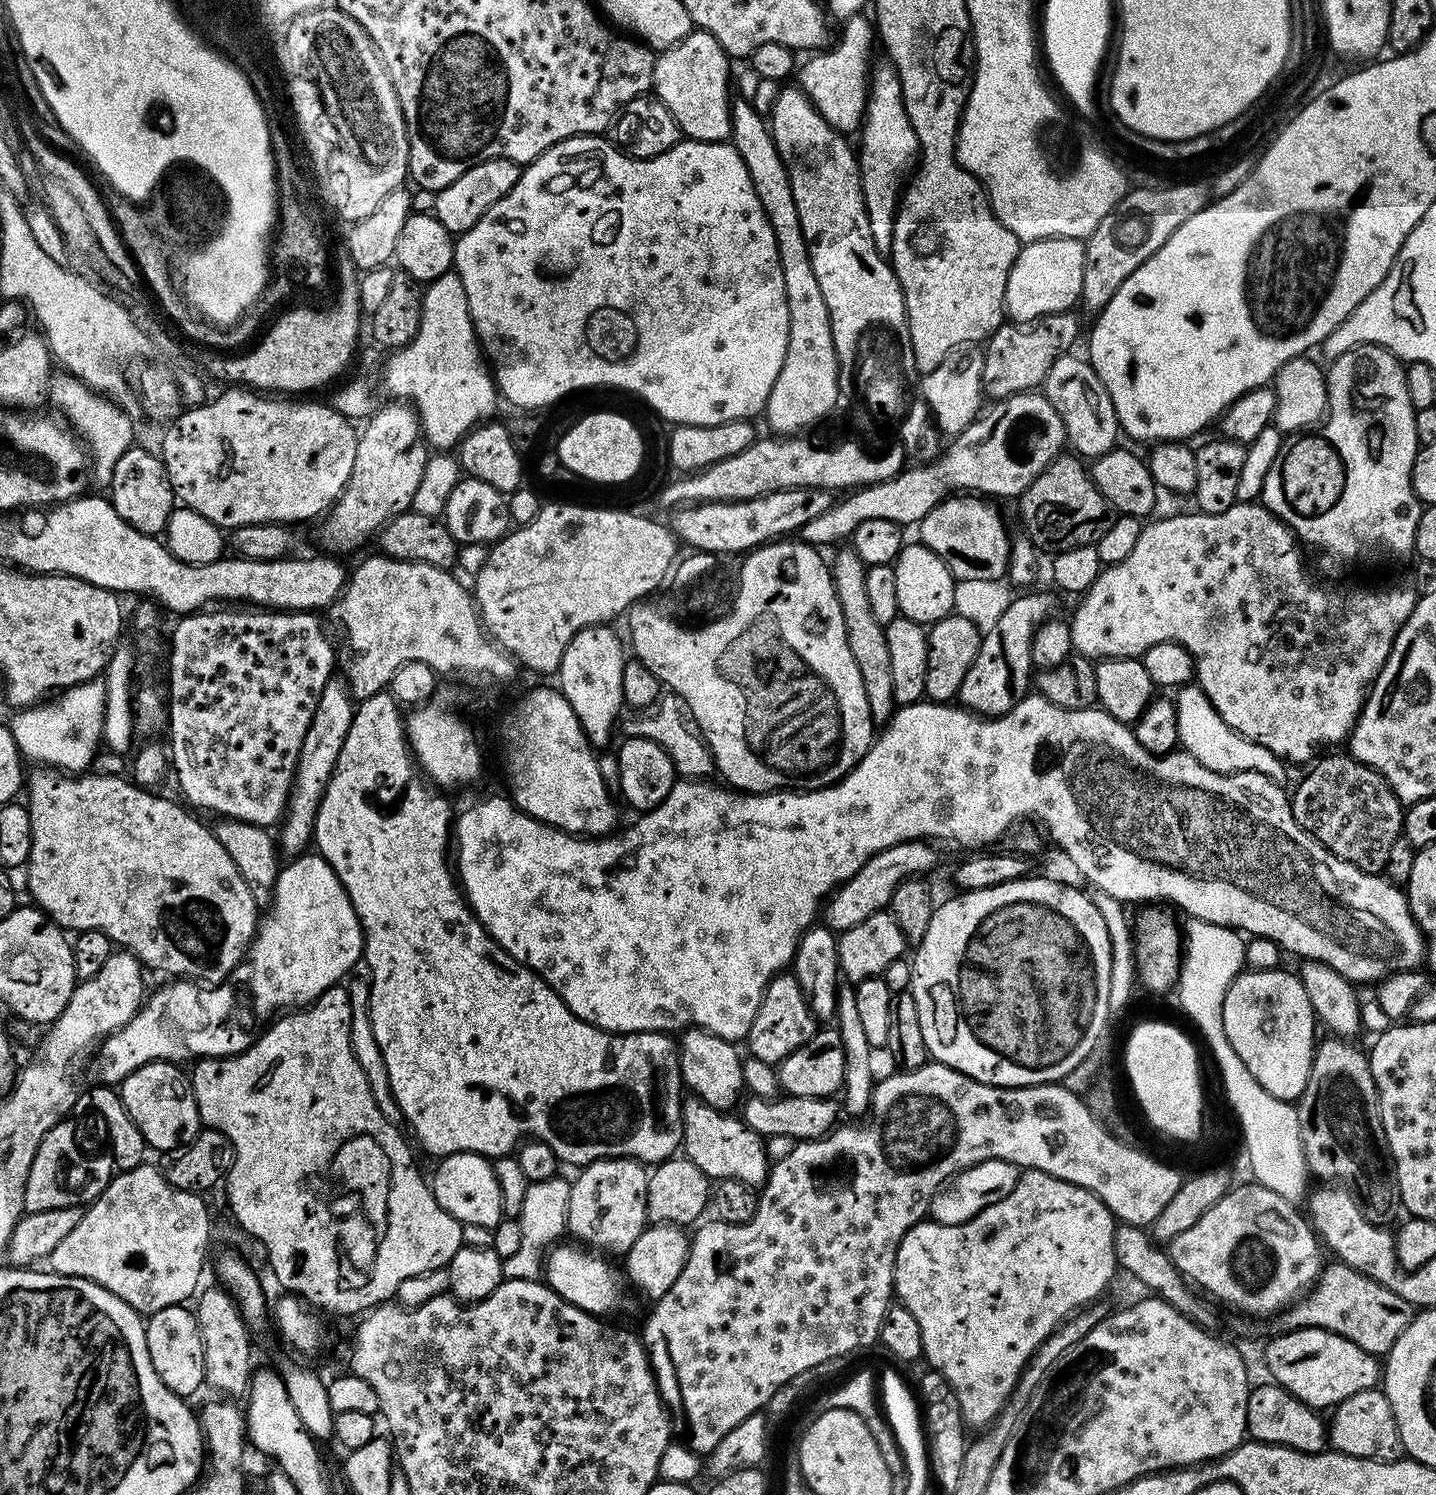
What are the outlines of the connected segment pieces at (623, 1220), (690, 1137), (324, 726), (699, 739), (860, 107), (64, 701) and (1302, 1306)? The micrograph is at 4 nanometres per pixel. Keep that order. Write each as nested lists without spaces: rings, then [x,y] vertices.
[[[616,1156],[613,1160],[583,1165],[579,1172],[580,1177],[571,1181],[568,1199],[566,1228],[570,1236],[572,1232],[571,1239],[604,1254],[627,1254],[630,1246],[638,1242],[648,1220],[644,1197],[648,1194],[649,1169],[638,1160]]]
[[[699,1098],[691,1099],[685,1099],[682,1104],[684,1114],[682,1152],[686,1159],[694,1162],[694,1166],[698,1166],[698,1170],[702,1170],[702,1174],[706,1174],[709,1181],[719,1182],[734,1179],[751,1186],[763,1185],[767,1181],[768,1169],[770,1167],[770,1157],[765,1137],[748,1128],[739,1115],[729,1114],[727,1111],[719,1108],[711,1108],[706,1101]]]
[[[333,676],[323,687],[317,709],[314,710],[314,717],[299,748],[296,778],[285,815],[278,826],[278,829],[280,828],[278,846],[283,853],[284,851],[287,853],[287,857],[292,858],[303,853],[304,846],[307,843],[309,845],[313,839],[317,808],[324,793],[324,786],[336,769],[338,754],[341,752],[346,734],[349,733],[354,712],[354,702],[345,681]]]
[[[664,694],[652,707],[628,714],[632,716],[625,715],[622,720],[625,732],[623,735],[628,738],[643,736],[646,740],[653,740],[655,744],[662,746],[662,750],[666,750],[677,777],[686,780],[703,780],[716,772],[716,763],[704,737],[690,723],[685,709],[682,704],[680,708],[679,703],[681,704],[681,701],[675,695]]]
[[[861,12],[843,21],[841,41],[832,50],[827,49],[811,55],[814,57],[799,69],[799,88],[826,118],[828,124],[845,134],[861,127],[870,91],[870,56],[872,40],[874,44],[874,26],[871,19],[865,16],[866,14]]]
[[[103,679],[88,680],[63,689],[59,694],[33,704],[30,708],[13,711],[12,720],[7,721],[8,729],[21,757],[28,756],[40,766],[58,768],[69,774],[84,774],[89,771],[96,747],[101,747],[104,734],[104,704],[108,690]]]
[[[1339,1262],[1331,1263],[1321,1267],[1315,1284],[1283,1313],[1283,1327],[1321,1328],[1354,1342],[1374,1357],[1383,1357],[1398,1342],[1402,1330],[1410,1326],[1412,1304],[1366,1274]]]

